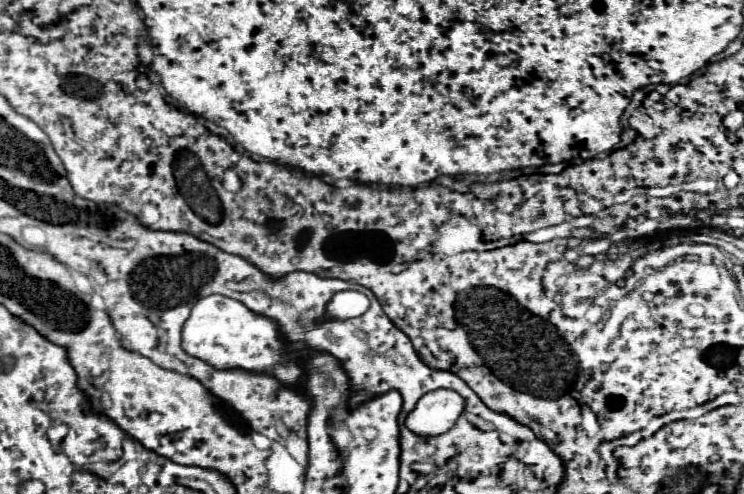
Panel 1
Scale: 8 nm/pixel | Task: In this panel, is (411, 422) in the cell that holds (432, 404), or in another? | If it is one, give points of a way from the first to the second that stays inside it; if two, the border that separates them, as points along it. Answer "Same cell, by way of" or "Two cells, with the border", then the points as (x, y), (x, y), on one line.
Same cell, by way of (426, 417)

